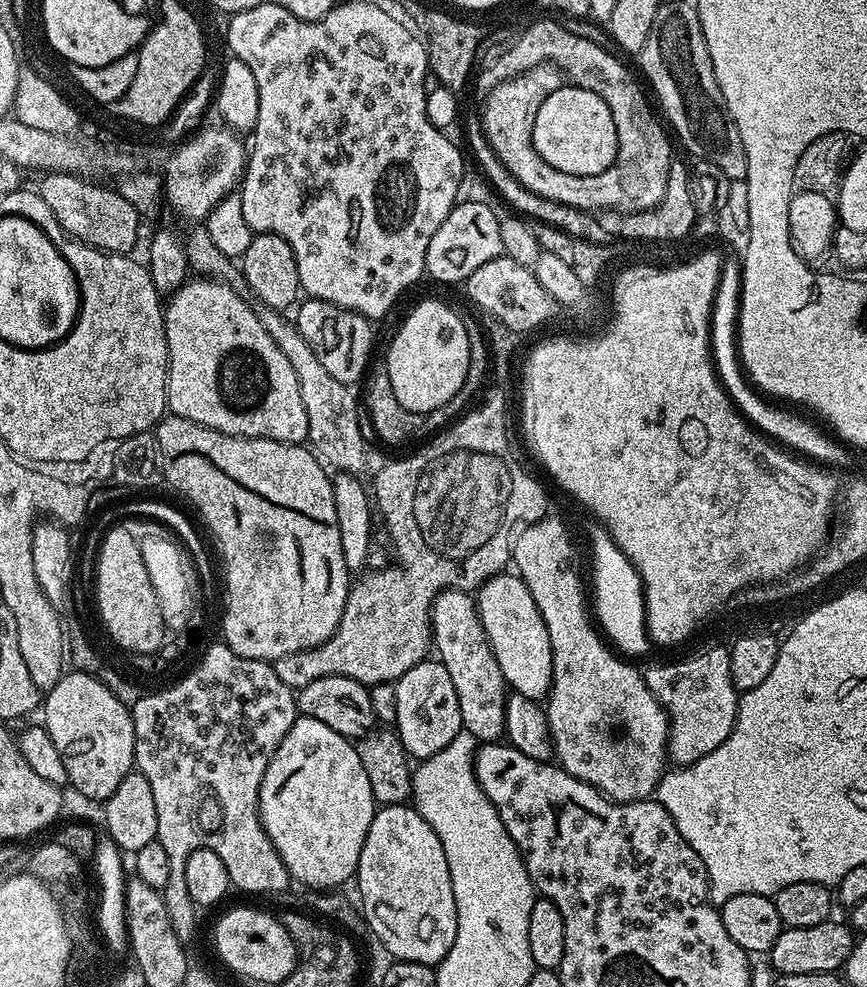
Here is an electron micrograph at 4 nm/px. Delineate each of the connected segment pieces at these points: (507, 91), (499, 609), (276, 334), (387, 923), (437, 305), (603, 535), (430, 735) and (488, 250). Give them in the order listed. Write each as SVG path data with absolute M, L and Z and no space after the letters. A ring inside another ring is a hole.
M549 62L520 72L516 76L501 79L501 81L489 92L484 102L484 110L481 109L483 132L486 134L487 141L490 142L491 149L494 150L495 156L510 170L510 174L513 174L514 178L531 193L552 201L554 180L566 184L568 174L554 169L554 166L550 166L534 150L534 119L546 98L555 90L563 87L564 75L555 64Z
M505 570L481 584L474 597L482 629L507 687L531 700L543 701L552 687L552 651L550 634L546 634L546 622L542 622L542 614L538 614L534 594L530 594L519 574Z
M257 303L254 307L254 315L258 317L258 322L262 322L262 326L270 334L270 338L274 338L274 342L278 342L278 348L282 350L282 354L286 354L290 366L294 369L294 374L298 377L302 404L306 409L309 445L333 469L349 472L352 475L361 475L366 464L365 452L368 450L368 446L358 427L360 404L357 395L355 398L352 394L353 389L347 384L338 382L336 378L327 373L322 362L315 357L310 344L302 338L295 323L289 317L287 320L284 317L287 315L281 309Z
M389 804L377 811L376 816L370 822L366 842L362 846L362 854L356 867L354 884L360 887L361 901L359 900L359 903L362 905L363 923L366 928L368 924L369 930L380 939L381 946L392 955L392 958L433 966L439 964L442 958L446 958L450 946L454 946L454 934L456 933L456 903L454 902L454 886L450 882L450 866L446 866L446 850L442 850L442 842L438 842L438 834L434 834L434 830L430 830L430 822L426 822L426 818L422 818L422 814L418 814L415 807L408 804Z
M424 300L412 308L412 313L400 324L392 345L388 348L386 365L393 386L393 394L400 396L408 408L432 408L432 404L440 404L440 400L448 400L448 396L462 390L460 380L464 380L464 368L470 366L470 344L467 342L466 327L463 325L461 313L447 308L440 300Z
M585 516L578 526L583 534L590 540L592 554L592 584L590 590L594 592L592 601L592 614L605 636L605 639L626 658L642 656L652 648L645 626L645 598L644 586L636 568L629 559L622 554L619 546L614 543L613 538L598 520Z
M426 658L418 662L396 685L396 719L394 731L400 737L404 751L419 762L438 754L463 729L462 713L458 706L457 691L446 666L439 659Z
M468 200L457 203L450 210L446 222L438 226L434 238L430 238L430 246L426 246L426 262L424 267L427 275L433 276L440 284L456 284L468 279L478 266L490 262L495 256L503 253L502 234L498 231L501 217L488 204L480 200Z

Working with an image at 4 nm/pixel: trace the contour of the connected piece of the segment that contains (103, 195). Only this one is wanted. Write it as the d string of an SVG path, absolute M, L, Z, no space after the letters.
M47 173L41 180L38 185L40 197L53 211L65 233L105 252L125 255L133 251L142 218L113 187L100 186L101 183L75 173Z

